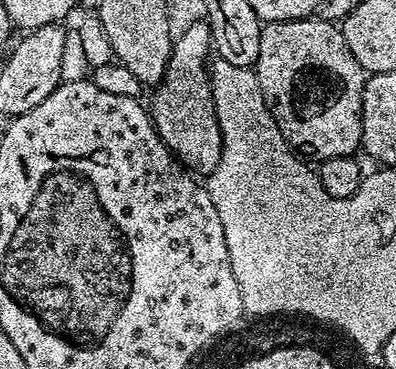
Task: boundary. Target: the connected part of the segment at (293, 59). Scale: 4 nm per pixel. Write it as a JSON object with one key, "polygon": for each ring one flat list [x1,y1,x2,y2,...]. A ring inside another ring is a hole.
{"polygon":[[305,18,265,23,260,30,254,71,262,90,262,98,274,122,278,122,278,130,282,130,282,138,286,138,289,146,301,157,319,162,326,158,357,155,362,138,360,111,366,73,358,58,350,54,343,31,333,21]]}

